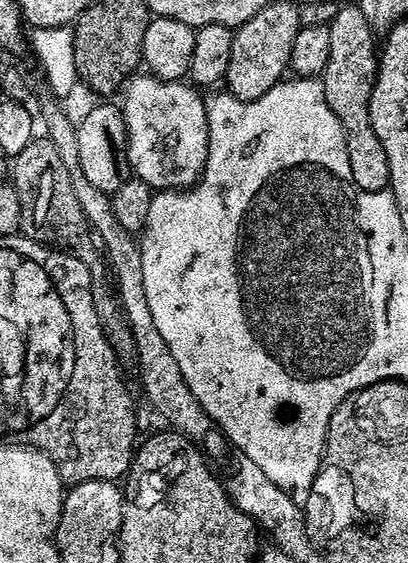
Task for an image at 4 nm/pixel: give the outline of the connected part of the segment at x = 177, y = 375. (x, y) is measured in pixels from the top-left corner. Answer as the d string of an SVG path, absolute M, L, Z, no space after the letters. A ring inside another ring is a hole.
M43 88L38 96L36 93L35 102L36 98L39 104L37 114L40 123L42 120L47 128L46 137L58 149L59 158L63 160L64 168L71 176L71 186L75 191L76 202L83 208L84 219L93 223L101 238L109 264L115 272L115 280L113 280L115 293L127 316L128 326L135 336L137 372L139 372L141 386L148 402L167 421L164 423L184 435L200 453L202 451L211 460L223 459L227 454L227 448L229 449L228 439L213 418L199 404L194 393L187 387L187 382L183 379L175 356L167 347L167 342L160 335L159 328L155 326L155 320L151 317L151 310L147 305L146 289L143 286L142 254L136 237L127 232L123 228L123 224L116 219L110 202L111 196L91 184L84 175L82 165L78 160L79 144L76 123L67 116L62 101L48 88Z

